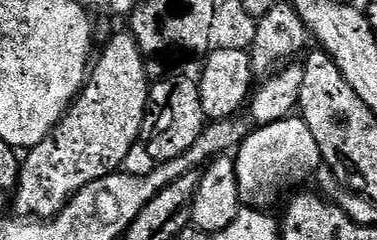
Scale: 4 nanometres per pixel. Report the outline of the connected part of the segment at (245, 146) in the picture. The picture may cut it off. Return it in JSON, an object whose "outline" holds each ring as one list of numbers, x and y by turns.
{"outline":[[289,116,274,123,253,129,235,153,237,182,243,199,258,196,262,204,270,200,272,192,286,184,298,184,322,166,322,155,312,132,300,116]]}

